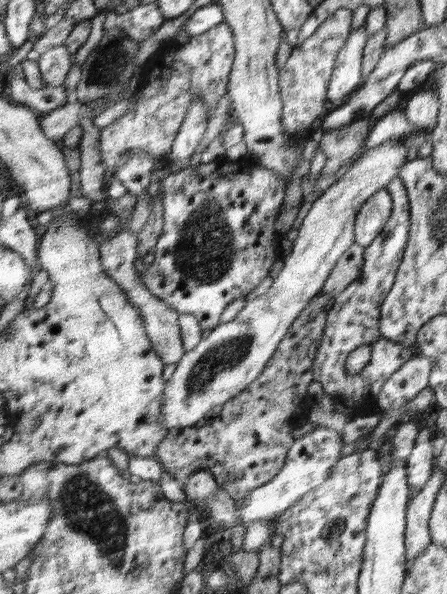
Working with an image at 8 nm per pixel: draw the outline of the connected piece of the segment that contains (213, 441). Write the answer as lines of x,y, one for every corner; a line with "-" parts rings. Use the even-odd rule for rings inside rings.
321,293
309,301
263,371
241,393
222,405
218,417
208,419
201,427
170,429
154,453
165,472
174,475
183,485
188,475
221,463
225,471
229,471
225,477
226,494
235,501
261,488
279,473
295,441
292,431
307,422
310,408
315,403
307,387
314,380
312,361
317,354
319,339
323,337
327,317
325,304
331,297

